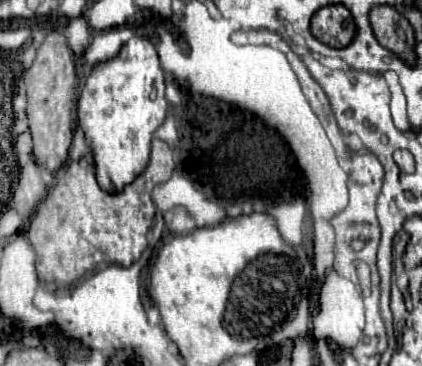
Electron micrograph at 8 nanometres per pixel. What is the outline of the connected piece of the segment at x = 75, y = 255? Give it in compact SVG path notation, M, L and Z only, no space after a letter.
M154 138L150 154L150 196L144 174L132 182L132 190L108 194L96 182L92 160L80 158L78 162L68 162L46 200L40 202L34 212L28 230L30 242L38 254L36 270L40 280L56 286L70 286L100 262L132 266L148 246L148 230L156 216L152 192L172 176L172 170L174 150L160 138Z

